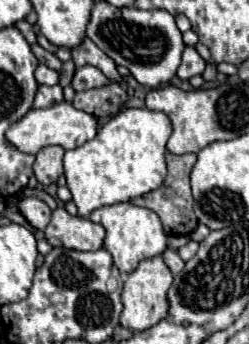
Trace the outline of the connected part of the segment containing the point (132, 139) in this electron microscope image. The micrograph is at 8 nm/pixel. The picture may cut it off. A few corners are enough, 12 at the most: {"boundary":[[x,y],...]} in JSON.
{"boundary":[[125,108],[65,152],[79,216],[159,188],[171,120]]}

